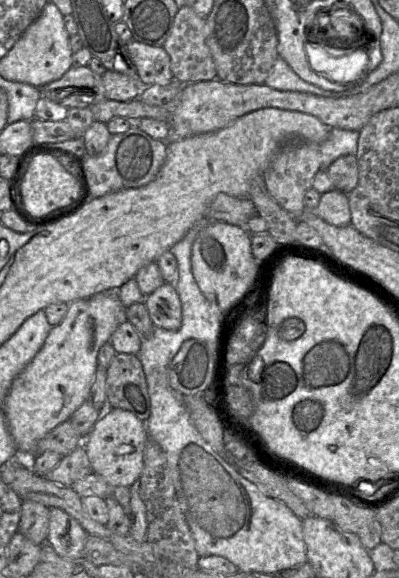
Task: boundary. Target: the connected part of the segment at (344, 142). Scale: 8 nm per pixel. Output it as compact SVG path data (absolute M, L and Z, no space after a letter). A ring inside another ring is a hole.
M332 128L327 139L319 145L320 169L326 170L332 162L341 156L355 156L358 138L358 131Z

